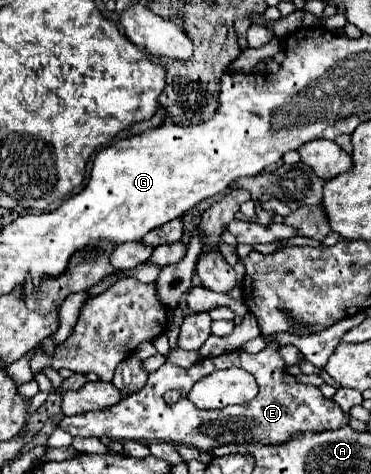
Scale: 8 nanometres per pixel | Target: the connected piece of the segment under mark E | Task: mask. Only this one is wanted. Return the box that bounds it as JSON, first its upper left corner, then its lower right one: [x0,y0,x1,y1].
[61,342,349,452]

